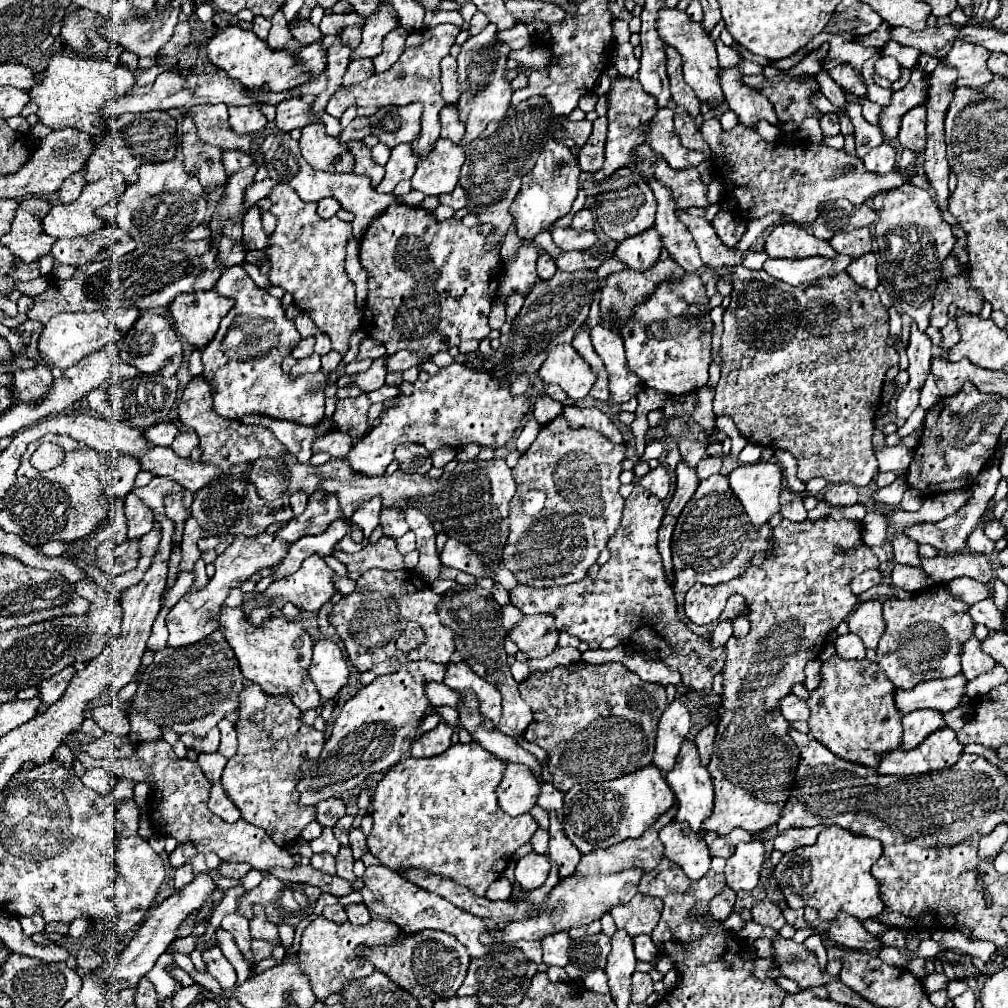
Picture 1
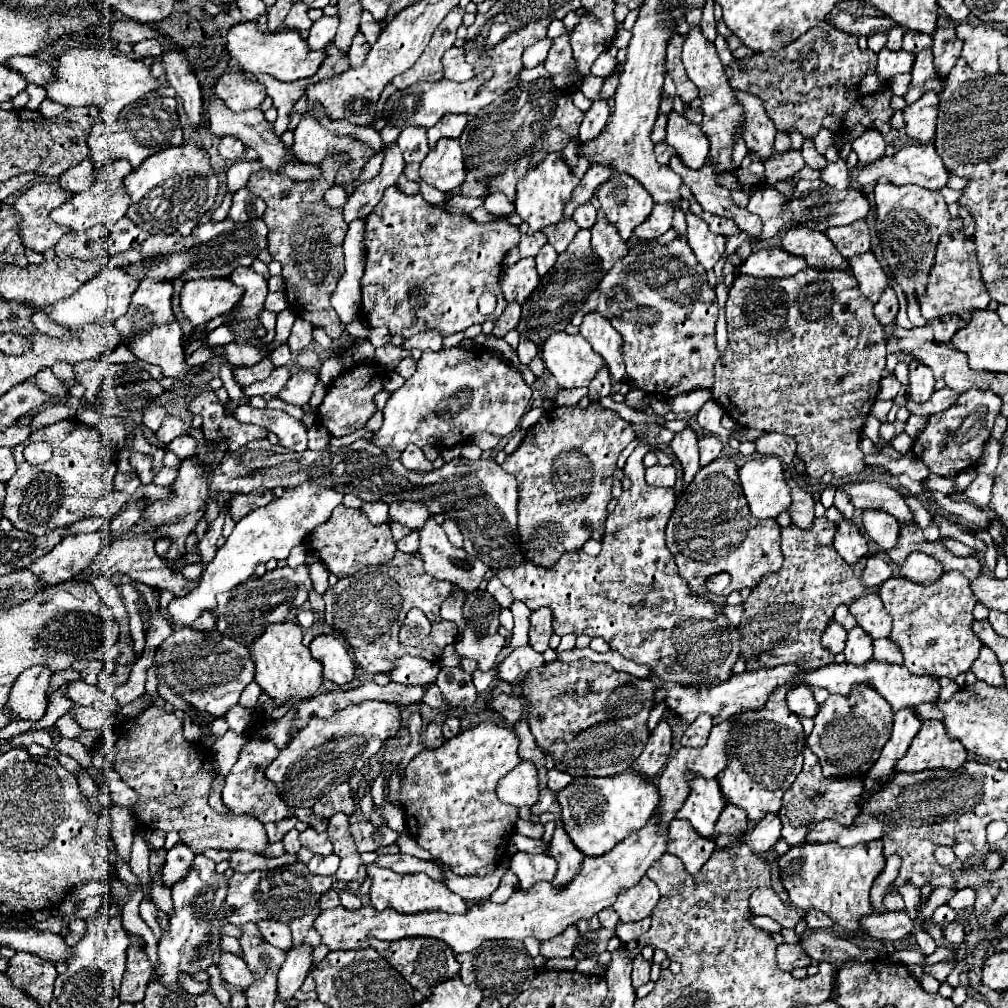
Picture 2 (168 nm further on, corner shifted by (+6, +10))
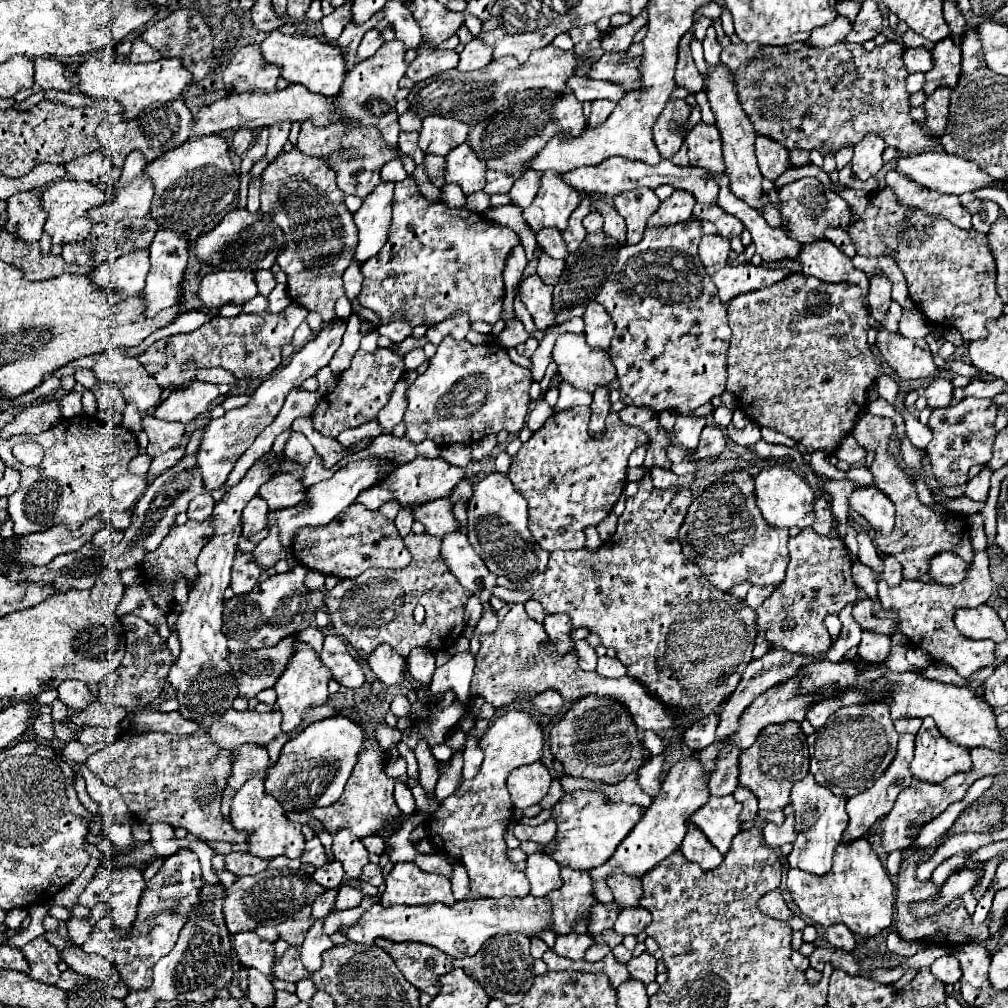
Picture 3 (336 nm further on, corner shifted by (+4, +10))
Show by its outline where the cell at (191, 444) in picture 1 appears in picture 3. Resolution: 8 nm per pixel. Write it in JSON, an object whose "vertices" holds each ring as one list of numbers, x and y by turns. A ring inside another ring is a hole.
{"vertices":[[156,417,146,419,146,423,142,423,142,427,148,433,148,447,146,453,150,457,156,457,172,447,176,447,184,435,184,423,176,423,176,421,162,421]]}

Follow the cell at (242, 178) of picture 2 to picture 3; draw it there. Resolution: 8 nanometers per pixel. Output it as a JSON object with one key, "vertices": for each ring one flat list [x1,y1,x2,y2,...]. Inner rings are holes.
{"vertices":[[278,123,278,125,270,127,270,143,268,143,268,151,266,151,268,163,274,163,274,159,278,157,284,143,288,141,288,133,290,133,290,123]]}

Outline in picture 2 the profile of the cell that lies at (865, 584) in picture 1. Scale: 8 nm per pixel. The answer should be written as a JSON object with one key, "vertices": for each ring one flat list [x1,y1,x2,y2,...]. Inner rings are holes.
{"vertices":[[870,555,868,557,868,563,866,563,866,569,864,569,864,575,862,575,864,585,878,587,884,581,888,581,890,577,892,577,892,567,884,559]]}

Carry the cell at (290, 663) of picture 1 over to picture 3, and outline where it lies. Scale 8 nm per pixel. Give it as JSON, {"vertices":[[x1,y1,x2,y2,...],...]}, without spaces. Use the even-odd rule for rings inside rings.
{"vertices":[[294,641,294,651,288,659,288,665,274,685,274,691,276,691,276,697,278,697,276,709,280,709,282,715,284,715,282,731,292,731,294,727,298,727,298,723,302,719,302,711,306,707,322,705,322,703,328,701,328,681,330,679,332,679,330,669,318,659,314,649,304,641]]}

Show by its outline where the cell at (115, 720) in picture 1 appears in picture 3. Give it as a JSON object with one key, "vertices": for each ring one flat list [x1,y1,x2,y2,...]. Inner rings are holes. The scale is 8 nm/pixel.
{"vertices":[[64,681,58,687,58,699,68,709,74,709,74,711,82,711,82,709,86,709,94,701,88,685,82,683,82,681]]}

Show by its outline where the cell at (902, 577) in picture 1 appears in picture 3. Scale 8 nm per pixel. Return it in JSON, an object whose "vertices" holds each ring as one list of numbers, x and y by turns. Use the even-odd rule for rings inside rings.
{"vertices":[[938,553,928,561,928,575,940,585,954,585,968,571,968,563,954,553]]}

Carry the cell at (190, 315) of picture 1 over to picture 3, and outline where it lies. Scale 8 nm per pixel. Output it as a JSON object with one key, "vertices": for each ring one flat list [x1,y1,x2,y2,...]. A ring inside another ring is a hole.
{"vertices":[[212,271,200,281,198,299,210,311,218,311,222,305,244,305,256,293,252,271]]}

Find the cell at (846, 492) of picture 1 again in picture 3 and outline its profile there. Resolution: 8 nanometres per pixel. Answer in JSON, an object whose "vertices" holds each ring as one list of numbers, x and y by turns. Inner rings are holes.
{"vertices":[[858,529,856,533,858,541,858,560,865,565,872,567,876,571,878,579,878,601,886,611,894,611,898,615,898,631,914,645,926,651,934,663,948,665,952,667,960,677,968,677,976,669,982,669,992,663,992,653,994,653,994,641,990,639,970,639,962,635,956,625,954,625,954,613,962,607,978,607,984,605,990,595,992,595,992,579,988,573,988,553,980,551,976,553,972,567,966,571,966,579,956,583,956,585,938,585,932,581,902,581,896,587,886,587,882,583,880,573,882,573,882,559,879,557,874,541,868,531]]}

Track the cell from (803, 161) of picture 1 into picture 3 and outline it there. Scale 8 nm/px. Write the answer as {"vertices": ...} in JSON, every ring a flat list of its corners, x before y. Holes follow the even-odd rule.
{"vertices":[[926,151,926,153,918,153,918,155,898,157,894,169,898,173,902,173,904,177,908,177,910,181,914,181,914,183,918,183,930,191,950,193,950,195,962,195,962,193,972,191,972,189,996,185,996,179,990,177,988,173,984,173,982,169,978,169,976,163,960,159,958,155,950,155,946,151]]}

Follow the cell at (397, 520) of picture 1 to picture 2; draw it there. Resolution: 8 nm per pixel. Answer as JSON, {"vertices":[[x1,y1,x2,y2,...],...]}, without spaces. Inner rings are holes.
{"vertices":[[396,501,390,505,390,521,400,521,402,525,410,529,420,529,424,527,426,519,432,517,432,513,416,501]]}

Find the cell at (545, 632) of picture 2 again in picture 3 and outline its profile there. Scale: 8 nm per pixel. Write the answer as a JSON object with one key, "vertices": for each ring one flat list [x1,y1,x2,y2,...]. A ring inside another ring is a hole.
{"vertices":[[546,615,546,619,544,619,544,631,548,633,550,641,556,645,558,653,564,655,564,653,568,653,574,647,574,643,568,637,570,631,572,631,568,615]]}

